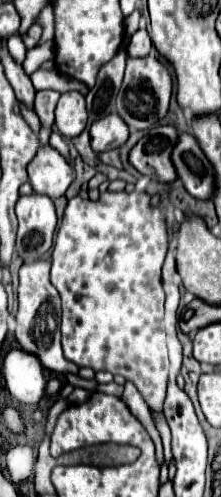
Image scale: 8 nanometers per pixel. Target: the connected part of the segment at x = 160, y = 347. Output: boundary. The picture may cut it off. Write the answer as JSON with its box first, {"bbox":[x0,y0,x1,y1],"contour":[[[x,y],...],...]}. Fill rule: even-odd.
{"bbox":[51,191,169,413],"contour":[[[105,191],[97,201],[73,197],[67,203],[61,227],[55,237],[51,255],[51,283],[61,295],[61,335],[63,355],[77,367],[109,371],[131,381],[143,395],[151,411],[161,413],[167,389],[169,359],[167,335],[163,321],[165,291],[161,285],[161,267],[167,253],[169,237],[161,205],[151,205],[145,191]]]}

